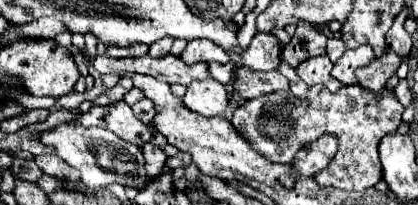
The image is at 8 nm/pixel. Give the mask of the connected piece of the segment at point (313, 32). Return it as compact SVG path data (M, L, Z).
M298 20L296 34L282 50L282 62L296 68L306 58L326 54L326 42L328 36L316 24L310 24L308 20Z

